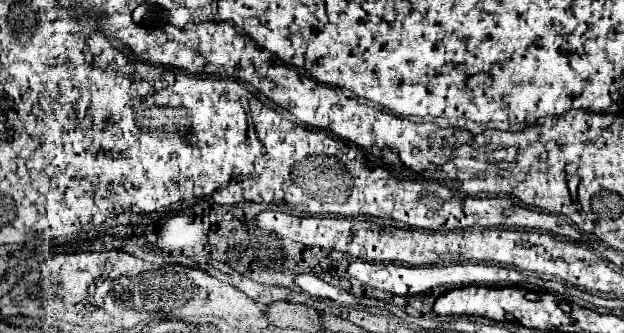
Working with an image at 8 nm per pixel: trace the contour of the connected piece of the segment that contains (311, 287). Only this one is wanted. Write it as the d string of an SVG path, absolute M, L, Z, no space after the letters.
M297 275L295 277L295 283L305 291L305 293L309 293L311 297L325 297L327 295L327 289L325 289L325 281L323 279L319 279L319 277L315 277L315 275Z

